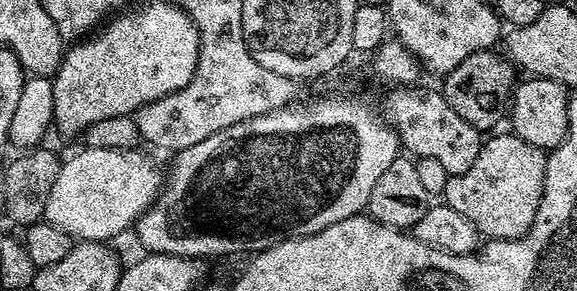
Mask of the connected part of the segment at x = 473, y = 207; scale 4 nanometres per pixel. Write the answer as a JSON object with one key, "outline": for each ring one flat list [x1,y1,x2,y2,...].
{"outline":[[494,133,494,138,486,137,479,148,479,156,475,156,475,164,467,168,467,172,455,174,447,180,447,188,443,195,444,205,455,208,462,216,467,216,471,224,475,224,478,235,486,239,521,238,529,231,531,224,537,218,539,204,545,187,546,151,535,148,535,144,527,144,518,134]]}

